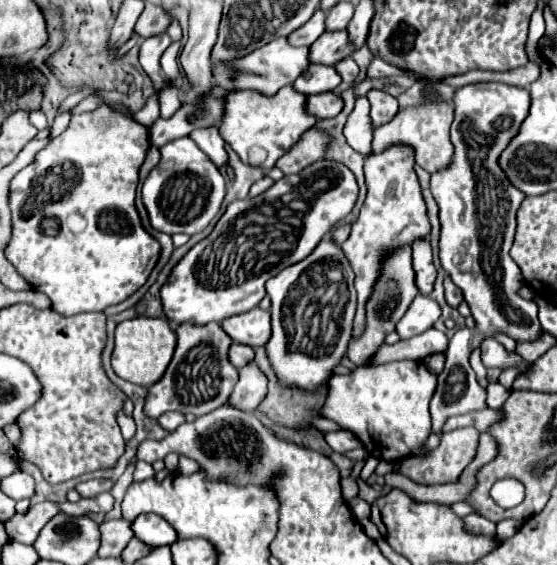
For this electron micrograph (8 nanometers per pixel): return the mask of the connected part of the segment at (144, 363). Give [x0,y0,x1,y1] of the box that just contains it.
[113,316,177,388]

